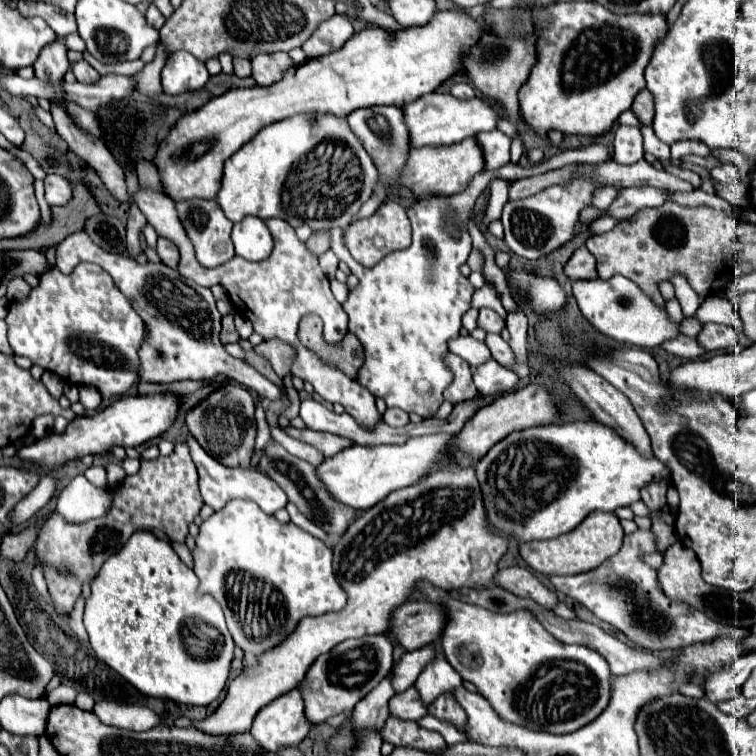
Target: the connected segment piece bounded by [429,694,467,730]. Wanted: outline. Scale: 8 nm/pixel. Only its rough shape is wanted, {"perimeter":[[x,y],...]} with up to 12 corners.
{"perimeter":[[441,694],[429,704],[429,714],[449,720],[459,730],[467,714],[453,698]]}

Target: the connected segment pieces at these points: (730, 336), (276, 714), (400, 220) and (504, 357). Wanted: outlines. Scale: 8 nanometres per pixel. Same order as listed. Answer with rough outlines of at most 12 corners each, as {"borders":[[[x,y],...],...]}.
{"borders":[[[703,324],[697,342],[707,350],[735,348],[737,332],[725,324]],[[301,690],[257,712],[251,734],[265,750],[297,746],[309,728]],[[395,202],[351,222],[343,242],[375,266],[411,242],[411,224]],[[487,334],[485,344],[501,366],[513,364],[514,354],[499,334]]]}

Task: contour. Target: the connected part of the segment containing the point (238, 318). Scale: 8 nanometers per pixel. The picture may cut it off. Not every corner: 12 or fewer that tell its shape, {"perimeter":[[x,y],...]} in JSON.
{"perimeter":[[235,314],[241,338],[249,338],[253,334],[253,326],[241,314]]}

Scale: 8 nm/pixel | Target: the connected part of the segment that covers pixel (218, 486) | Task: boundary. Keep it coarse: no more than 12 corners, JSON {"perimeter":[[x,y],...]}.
{"perimeter":[[187,438],[205,504],[255,502],[265,514],[285,508],[285,492],[267,476],[229,468]]}

